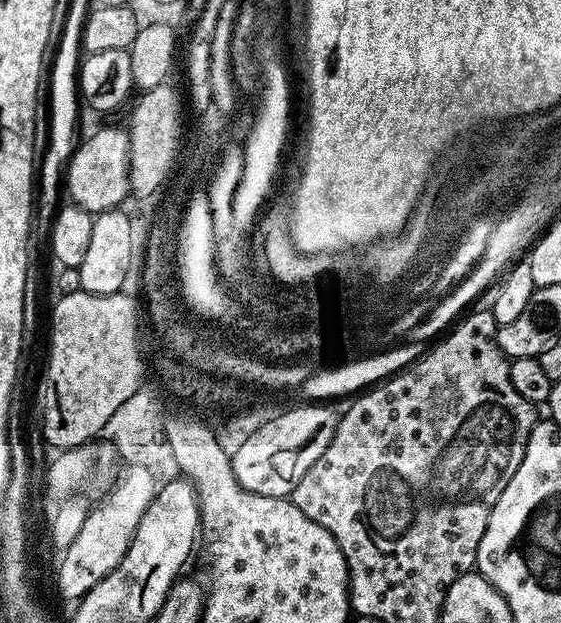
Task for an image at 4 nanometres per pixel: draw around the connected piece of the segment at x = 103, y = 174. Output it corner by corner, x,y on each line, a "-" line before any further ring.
103,127
95,131
75,151
75,156
70,156
65,167
65,187
71,194
70,202
77,207
84,207
86,211
98,213
100,211
114,211
120,206
123,198
128,198
131,189
131,140
128,132
119,127

